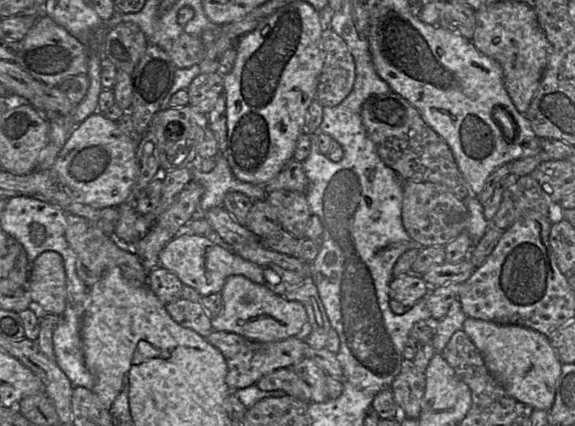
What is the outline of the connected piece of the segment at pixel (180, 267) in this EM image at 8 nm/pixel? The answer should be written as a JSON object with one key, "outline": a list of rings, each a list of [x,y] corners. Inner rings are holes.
{"outline":[[[184,229],[170,240],[159,254],[160,266],[175,273],[183,285],[196,289],[200,295],[220,293],[231,275],[243,275],[251,281],[265,285],[264,267],[245,260],[226,246],[221,239],[197,235]]]}

